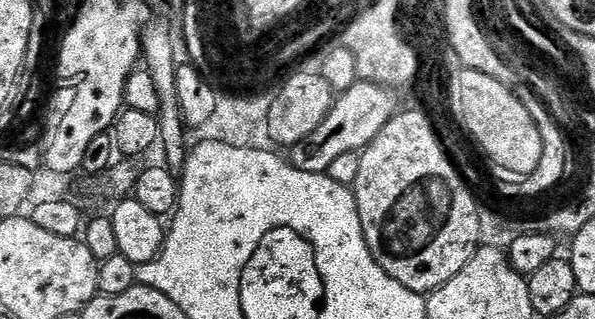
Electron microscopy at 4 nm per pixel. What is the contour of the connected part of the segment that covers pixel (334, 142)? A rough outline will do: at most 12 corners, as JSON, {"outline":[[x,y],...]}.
{"outline":[[353,84],[289,149],[291,166],[329,173],[396,115],[391,89]]}

